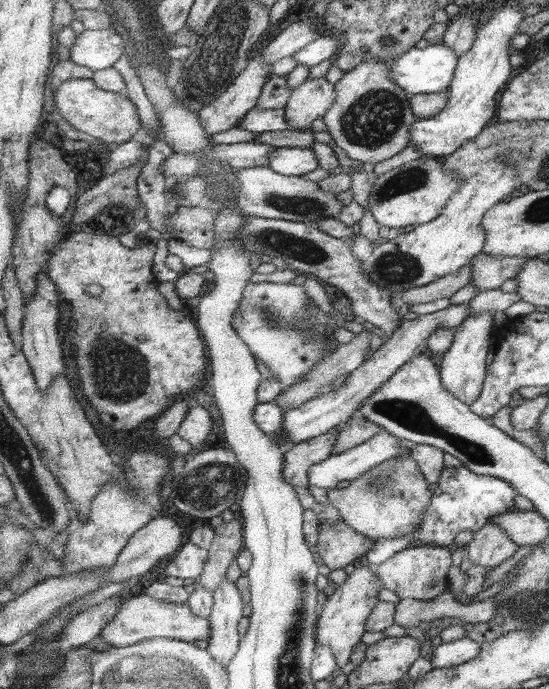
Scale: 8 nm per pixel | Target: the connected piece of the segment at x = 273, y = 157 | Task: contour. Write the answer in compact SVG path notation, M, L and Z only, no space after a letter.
M275 148L268 157L268 167L284 176L303 176L319 167L311 148Z

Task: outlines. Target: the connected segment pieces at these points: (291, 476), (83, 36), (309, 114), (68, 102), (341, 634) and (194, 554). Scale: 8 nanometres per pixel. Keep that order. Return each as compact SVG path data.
M338 429L284 449L283 479L290 485L308 488L310 477L307 472L329 457Z
M85 30L77 34L70 60L96 72L110 68L126 54L124 40L116 30Z
M324 77L306 79L291 92L284 108L285 119L292 130L311 128L316 118L327 114L335 99L335 85Z
M92 79L61 82L55 88L54 102L58 108L55 117L64 118L77 131L84 132L89 138L99 139L109 148L137 139L137 132L143 129L136 106L128 96L101 89Z
M370 566L354 568L354 571L346 577L346 580L338 585L338 589L327 598L324 610L320 613L319 623L315 626L315 641L318 646L329 646L332 649L337 662L337 669L344 667L350 661L352 648L361 642L362 634L366 630L366 618L370 616L372 609L378 602L378 578L370 570Z
M189 541L184 542L166 565L166 576L198 579L207 564L209 554L209 550Z

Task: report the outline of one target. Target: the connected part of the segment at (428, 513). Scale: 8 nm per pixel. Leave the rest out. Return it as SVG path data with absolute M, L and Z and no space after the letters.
M461 465L444 467L437 481L436 494L431 496L431 503L423 510L420 524L416 530L412 530L410 536L406 536L406 538L382 539L374 542L373 547L367 553L370 566L378 566L394 556L396 552L410 546L414 541L420 541L422 545L450 546L454 544L454 539L459 532L481 530L490 517L516 509L514 506L516 489L492 475L474 474Z

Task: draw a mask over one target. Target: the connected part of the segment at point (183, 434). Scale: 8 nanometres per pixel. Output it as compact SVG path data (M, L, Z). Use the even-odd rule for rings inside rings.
M202 404L188 407L188 410L175 434L192 444L195 450L200 449L210 436L212 428L210 413Z

